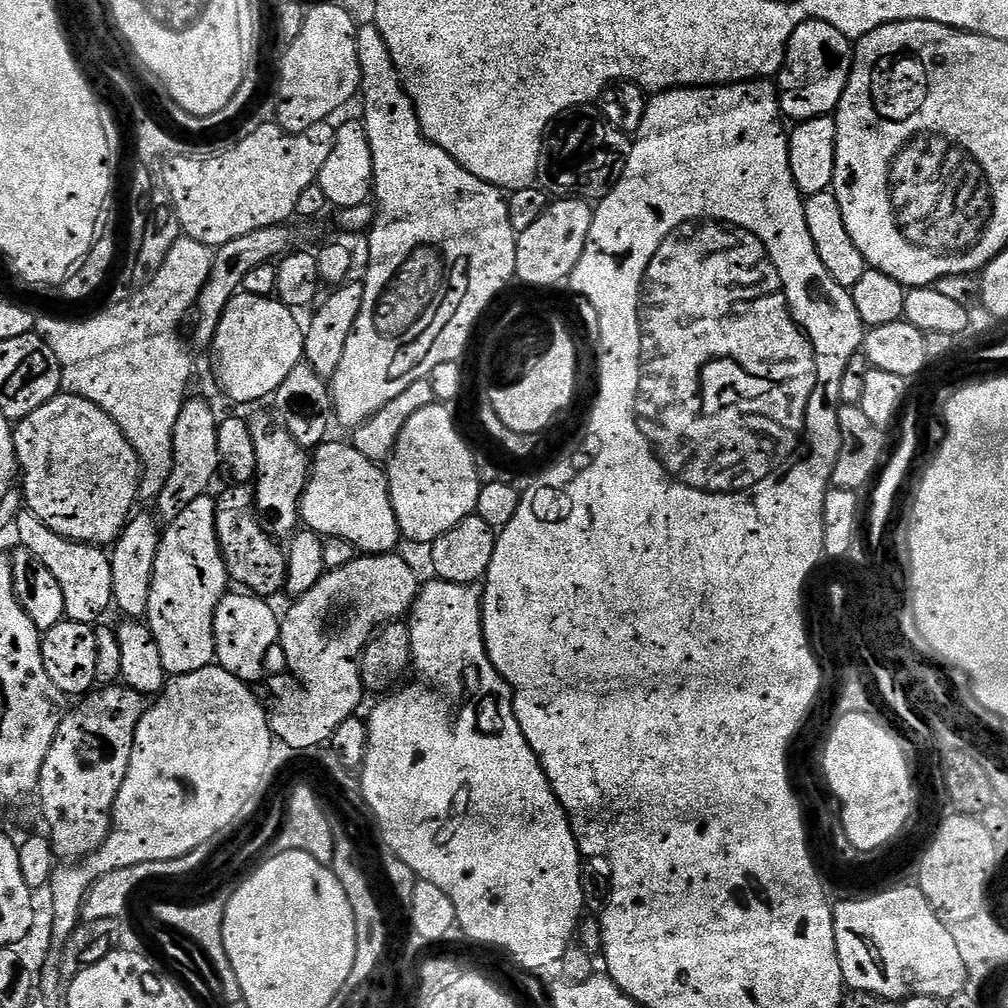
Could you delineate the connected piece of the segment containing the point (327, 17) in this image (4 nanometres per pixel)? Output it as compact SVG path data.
M343 3L316 4L307 9L302 22L302 30L284 49L284 61L280 64L280 89L274 93L276 101L275 123L288 132L310 130L310 126L325 123L339 110L343 104L357 99L360 91L360 63L358 62L358 46L356 45L356 29L358 25L352 21Z

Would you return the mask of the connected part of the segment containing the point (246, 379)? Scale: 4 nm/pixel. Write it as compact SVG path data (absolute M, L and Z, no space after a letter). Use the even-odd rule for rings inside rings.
M236 293L219 320L218 330L208 348L210 368L221 392L236 404L250 404L268 399L304 357L304 328L299 324L297 313L273 297Z

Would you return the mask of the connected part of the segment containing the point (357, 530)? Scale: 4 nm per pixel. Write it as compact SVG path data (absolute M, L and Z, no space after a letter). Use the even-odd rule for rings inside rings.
M325 442L310 456L308 485L300 499L300 518L305 529L317 536L346 538L359 553L389 555L402 537L389 498L387 473L381 465L371 463L351 443Z

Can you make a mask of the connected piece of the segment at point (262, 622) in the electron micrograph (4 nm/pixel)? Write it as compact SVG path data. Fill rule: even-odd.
M232 590L218 602L214 614L216 662L247 684L255 684L263 676L266 656L280 638L281 617L268 604L263 596Z

